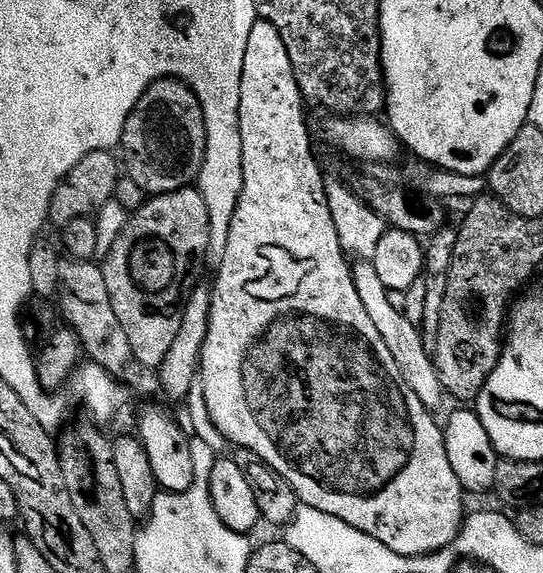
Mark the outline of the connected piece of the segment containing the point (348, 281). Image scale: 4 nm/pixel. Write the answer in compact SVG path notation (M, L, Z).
M255 18L252 33L248 33L248 49L244 49L244 73L240 77L240 141L244 149L244 185L240 189L240 201L232 217L224 261L216 269L218 280L212 283L210 324L200 368L202 399L206 402L206 411L215 429L228 442L234 443L235 448L243 447L256 453L256 457L280 473L280 477L292 485L303 504L352 525L352 529L380 541L380 545L388 545L392 553L407 557L430 555L453 543L458 536L464 518L464 492L456 472L452 470L452 461L448 461L443 428L430 416L433 415L431 408L424 406L420 397L408 389L404 377L400 377L396 360L392 358L392 353L388 353L388 345L384 345L376 325L372 325L372 317L368 317L368 309L364 309L360 293L356 293L352 263L342 250L340 237L336 233L336 221L332 221L332 209L328 209L327 176L322 175L322 167L314 156L314 143L306 128L306 110L308 107L298 88L284 37L280 37L276 25L266 19Z

